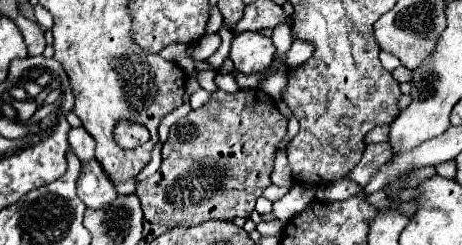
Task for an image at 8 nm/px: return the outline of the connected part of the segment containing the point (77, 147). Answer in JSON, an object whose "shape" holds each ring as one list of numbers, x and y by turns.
{"shape":[[82,127,70,129,70,133,68,133,68,143,70,143,72,153,80,159,82,165,88,163,90,159,94,159,94,147,96,147,96,143,92,141,92,137,90,137]]}

